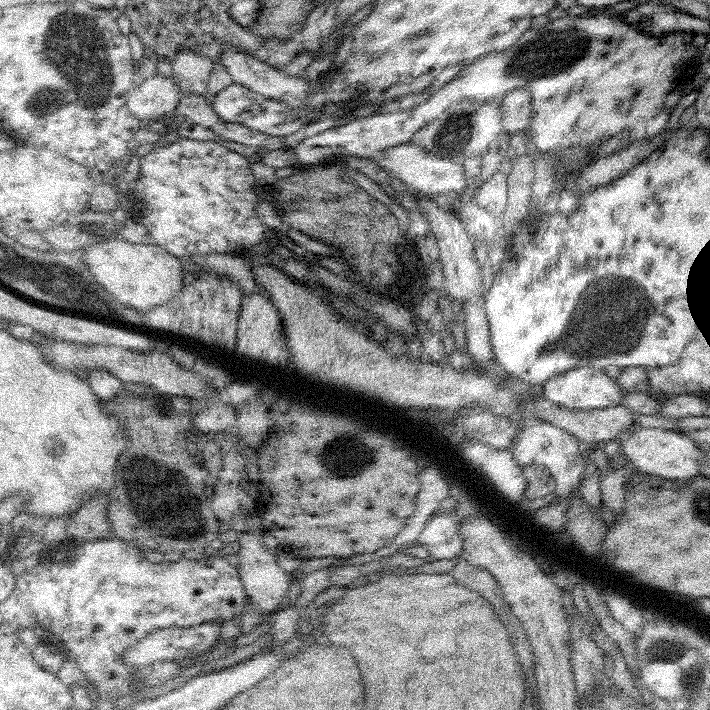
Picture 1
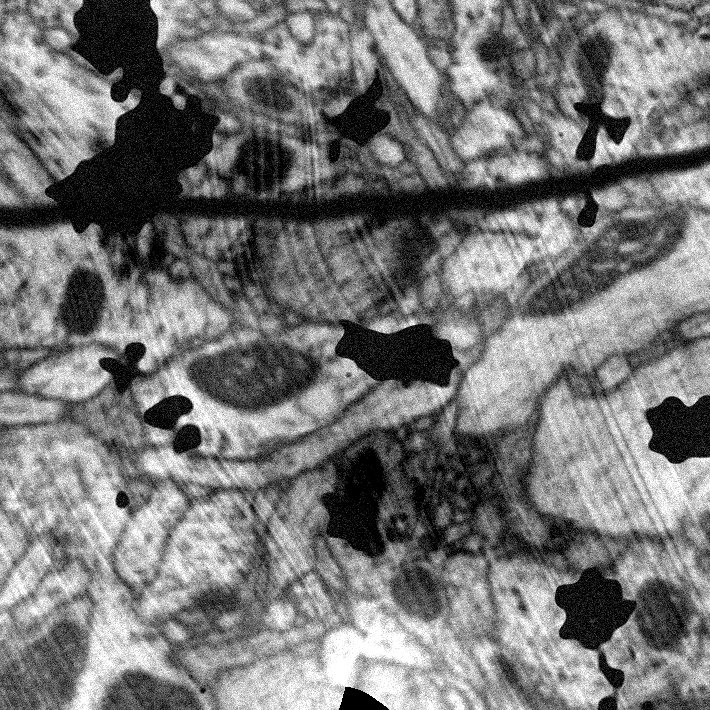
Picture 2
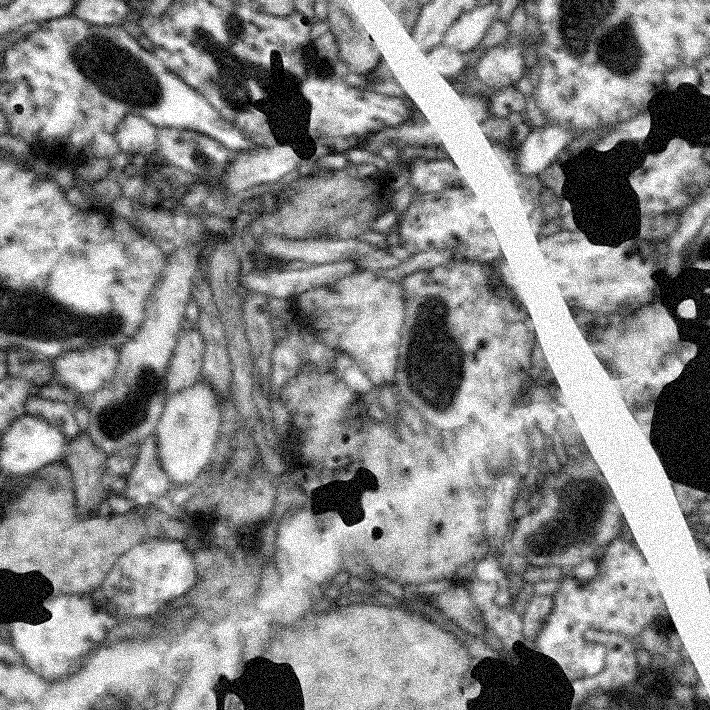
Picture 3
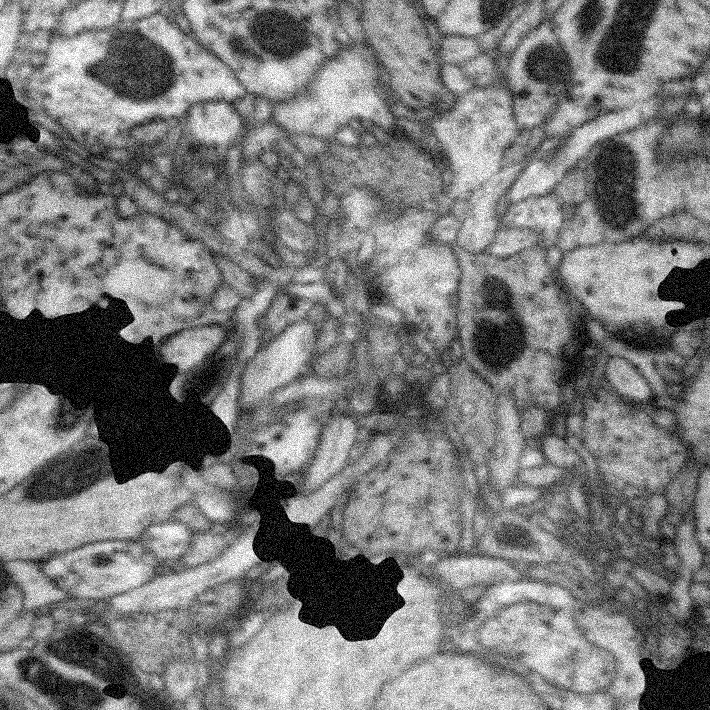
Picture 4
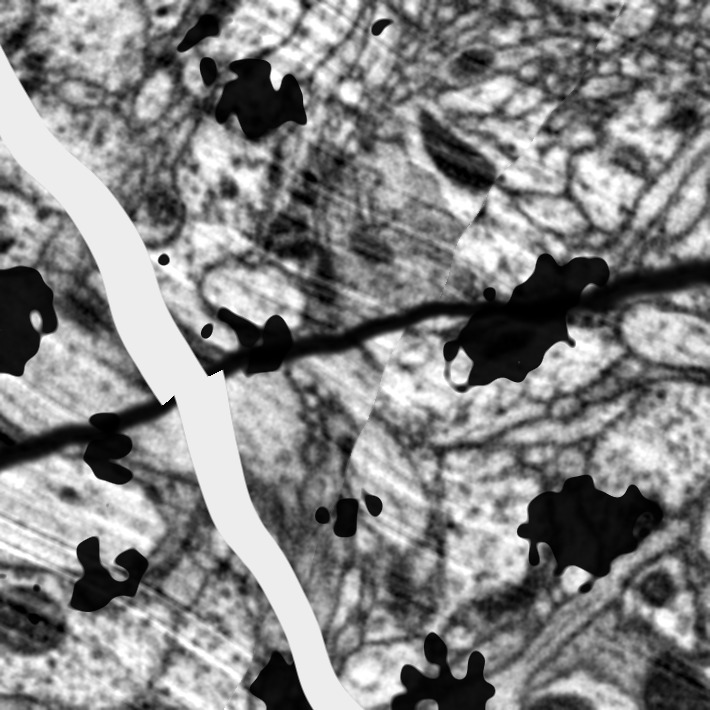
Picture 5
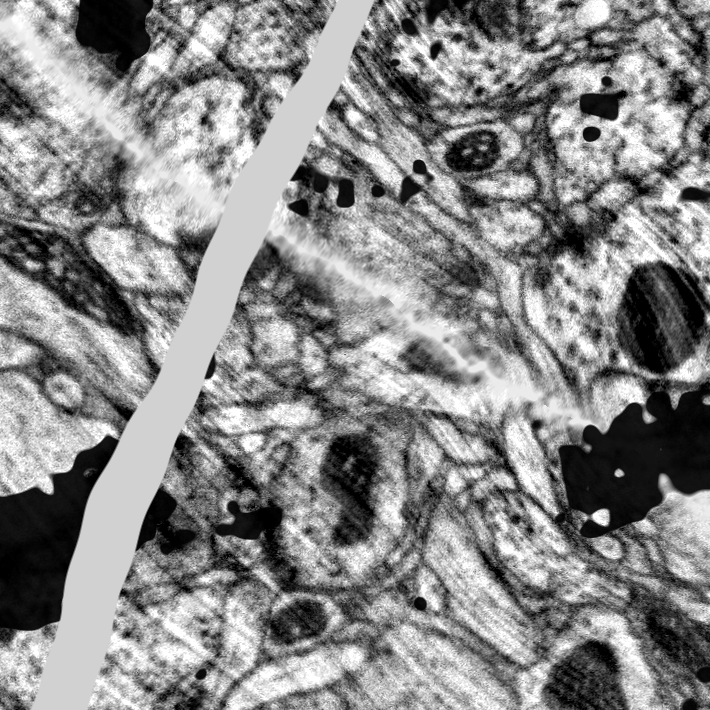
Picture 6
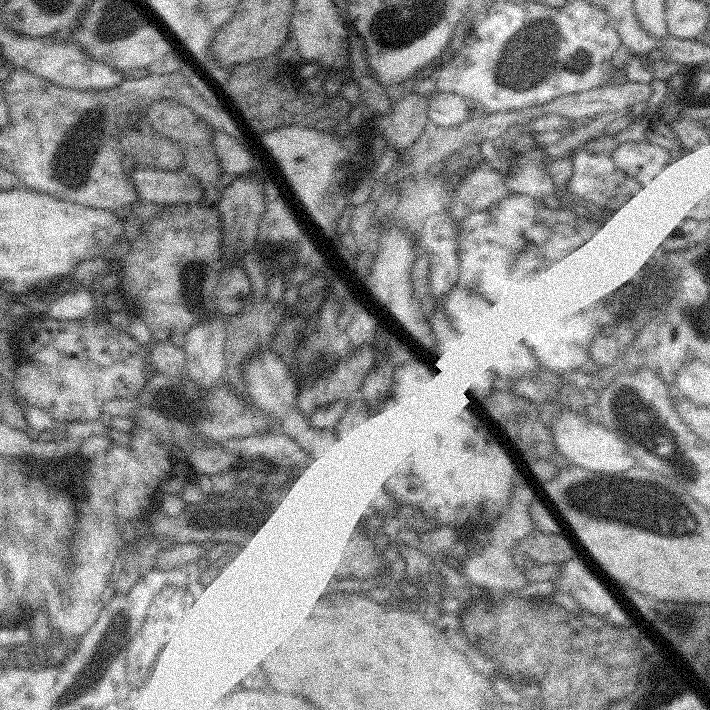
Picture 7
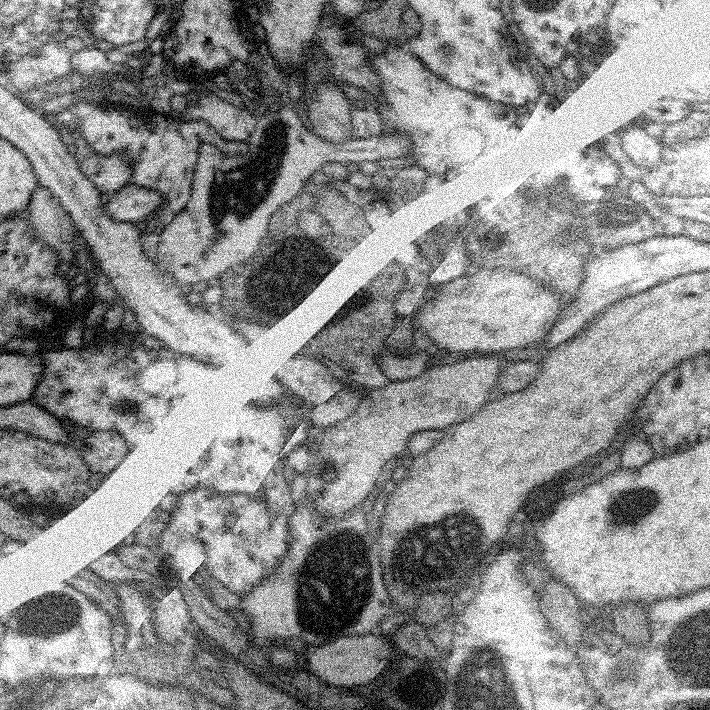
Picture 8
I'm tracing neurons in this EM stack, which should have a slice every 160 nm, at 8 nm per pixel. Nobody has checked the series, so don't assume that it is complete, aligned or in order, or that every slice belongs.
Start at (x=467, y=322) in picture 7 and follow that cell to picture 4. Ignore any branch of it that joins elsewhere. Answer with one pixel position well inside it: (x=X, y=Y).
(x=191, y=349)

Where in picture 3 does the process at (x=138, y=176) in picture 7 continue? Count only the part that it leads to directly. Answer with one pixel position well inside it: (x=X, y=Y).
(x=427, y=260)

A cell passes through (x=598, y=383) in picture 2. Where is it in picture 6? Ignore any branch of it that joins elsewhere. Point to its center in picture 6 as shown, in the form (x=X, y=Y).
(x=64, y=388)

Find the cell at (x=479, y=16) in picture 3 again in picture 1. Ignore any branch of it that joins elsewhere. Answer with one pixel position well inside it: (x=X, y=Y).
(x=190, y=69)

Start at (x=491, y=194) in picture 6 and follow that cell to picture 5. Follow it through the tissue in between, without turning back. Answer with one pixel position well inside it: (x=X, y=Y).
(x=561, y=215)

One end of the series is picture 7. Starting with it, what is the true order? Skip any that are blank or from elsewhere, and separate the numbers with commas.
7, 4, 3, 1, 6, 2, 5, 8

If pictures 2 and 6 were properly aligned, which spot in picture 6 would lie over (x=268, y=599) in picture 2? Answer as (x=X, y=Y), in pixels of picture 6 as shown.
(x=462, y=592)

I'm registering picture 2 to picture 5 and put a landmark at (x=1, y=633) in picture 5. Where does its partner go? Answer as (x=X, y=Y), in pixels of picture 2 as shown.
(x=696, y=641)

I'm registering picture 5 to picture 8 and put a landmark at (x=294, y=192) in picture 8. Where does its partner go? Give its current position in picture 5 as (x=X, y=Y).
(x=414, y=171)

